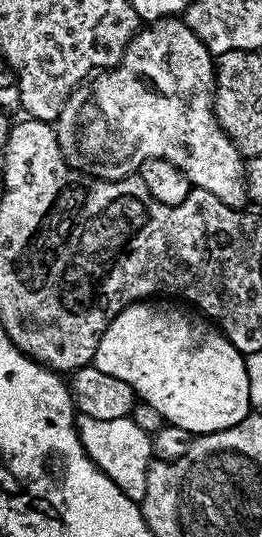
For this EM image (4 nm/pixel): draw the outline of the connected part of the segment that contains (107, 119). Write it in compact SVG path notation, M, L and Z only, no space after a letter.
M170 17L148 24L138 30L127 45L116 67L102 70L77 86L67 97L55 130L59 149L70 167L94 179L125 179L140 172L149 159L171 161L198 191L210 191L223 205L244 208L245 163L236 145L225 135L213 115L213 88L215 86L215 56L191 33L184 18Z

